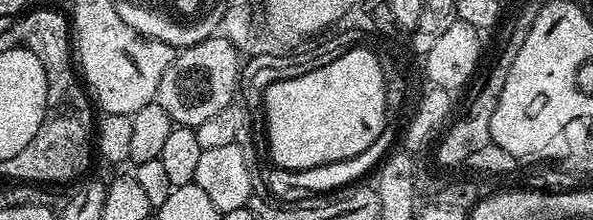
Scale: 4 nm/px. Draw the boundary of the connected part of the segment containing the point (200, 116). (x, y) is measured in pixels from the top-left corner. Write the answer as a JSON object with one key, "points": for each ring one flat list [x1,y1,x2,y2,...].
{"points":[[214,34,197,45,180,49,174,55,171,66,163,70,155,103,167,110,174,125,197,128,203,122,207,122,207,118,219,114,223,106,234,103,238,88,238,50,227,37]]}

